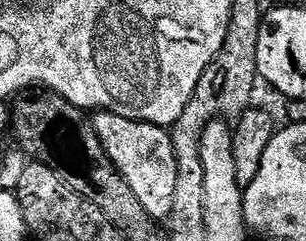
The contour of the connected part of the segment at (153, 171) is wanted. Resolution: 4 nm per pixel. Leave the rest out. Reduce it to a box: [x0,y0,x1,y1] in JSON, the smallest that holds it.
[90,110,178,223]

